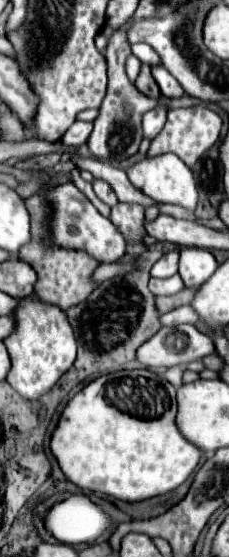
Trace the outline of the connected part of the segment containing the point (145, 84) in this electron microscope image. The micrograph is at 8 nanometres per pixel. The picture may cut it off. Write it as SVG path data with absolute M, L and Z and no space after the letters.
M142 65L142 71L140 71L138 79L136 79L136 87L138 87L140 93L144 93L144 95L148 95L148 97L152 97L152 99L158 99L158 97L162 95L162 93L160 93L160 87L158 87L158 83L154 81L148 65Z

